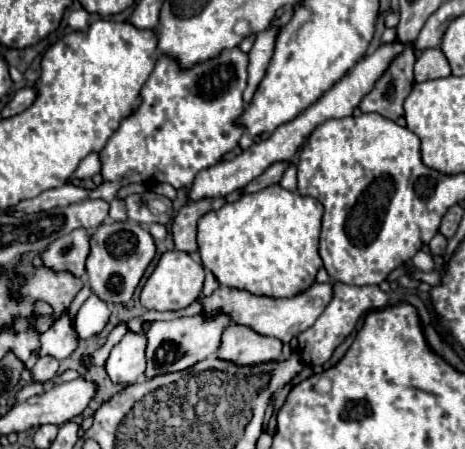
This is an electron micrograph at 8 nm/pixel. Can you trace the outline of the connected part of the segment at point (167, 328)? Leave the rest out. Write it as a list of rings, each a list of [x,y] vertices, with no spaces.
[[[190,316],[190,318],[176,318],[176,320],[156,320],[152,322],[148,338],[148,368],[146,376],[154,378],[158,374],[178,372],[194,366],[196,362],[212,356],[218,352],[218,344],[222,340],[222,332],[230,326],[230,320],[226,316],[218,316],[218,320],[202,320],[202,316]]]

